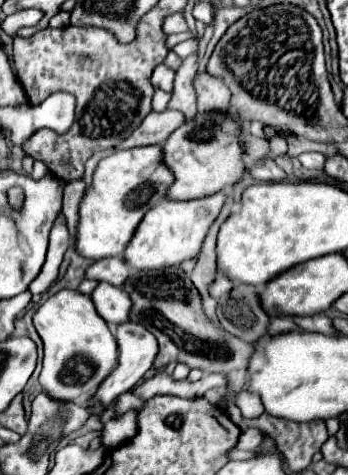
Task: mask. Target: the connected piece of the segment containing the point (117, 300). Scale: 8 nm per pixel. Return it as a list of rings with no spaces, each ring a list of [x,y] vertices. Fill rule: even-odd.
[[[99,283],[95,291],[91,293],[93,305],[97,313],[107,323],[125,323],[129,321],[129,307],[131,299],[127,299],[127,293],[121,287],[113,287],[107,283]]]

